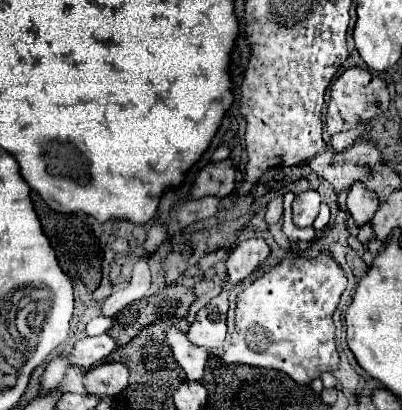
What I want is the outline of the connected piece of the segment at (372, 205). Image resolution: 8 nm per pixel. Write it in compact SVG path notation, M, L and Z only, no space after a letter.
M354 182L348 190L346 206L348 206L348 212L352 214L352 218L356 220L356 224L362 226L368 220L372 220L374 212L378 210L378 196L376 196L376 192L368 190L362 182Z

